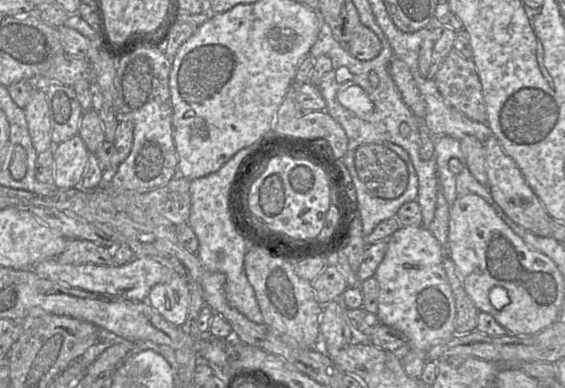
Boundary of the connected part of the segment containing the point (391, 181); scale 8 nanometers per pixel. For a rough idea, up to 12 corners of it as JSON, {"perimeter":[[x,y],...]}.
{"perimeter":[[389,146],[355,151],[359,180],[374,196],[407,188],[407,164]]}

